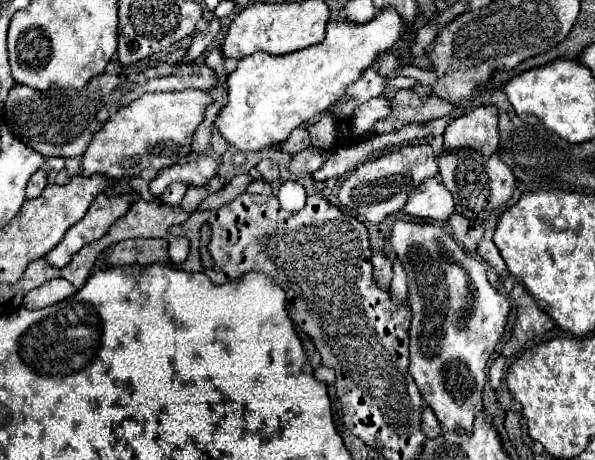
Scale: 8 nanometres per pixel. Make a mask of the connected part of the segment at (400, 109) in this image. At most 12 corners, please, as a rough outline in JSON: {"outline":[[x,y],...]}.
{"outline":[[388,86],[382,96],[392,112],[376,122],[384,132],[426,124],[454,108],[434,94],[422,98],[412,88]]}

